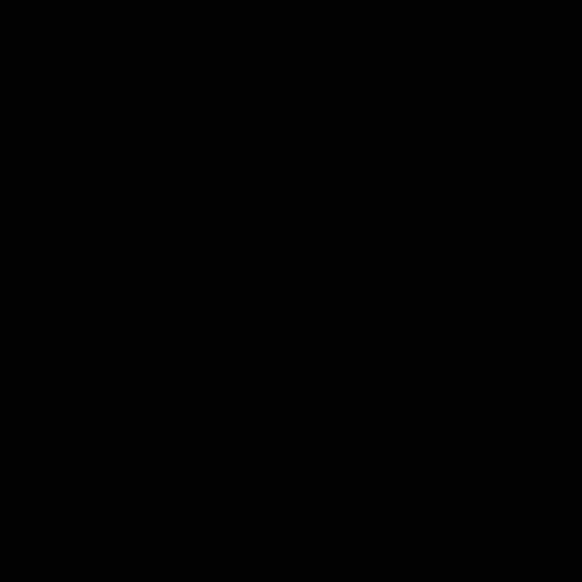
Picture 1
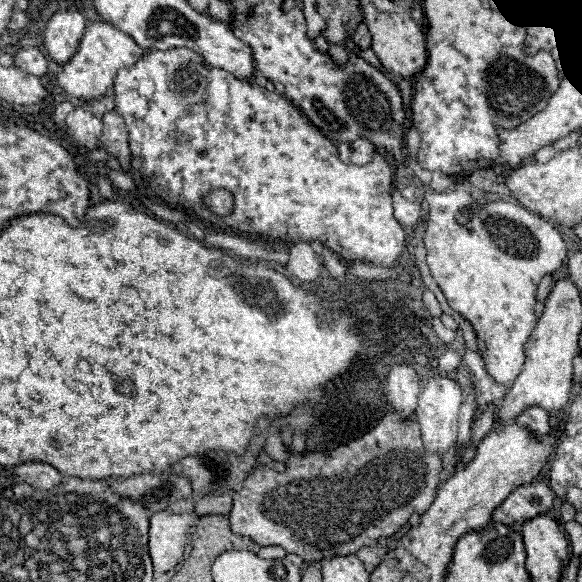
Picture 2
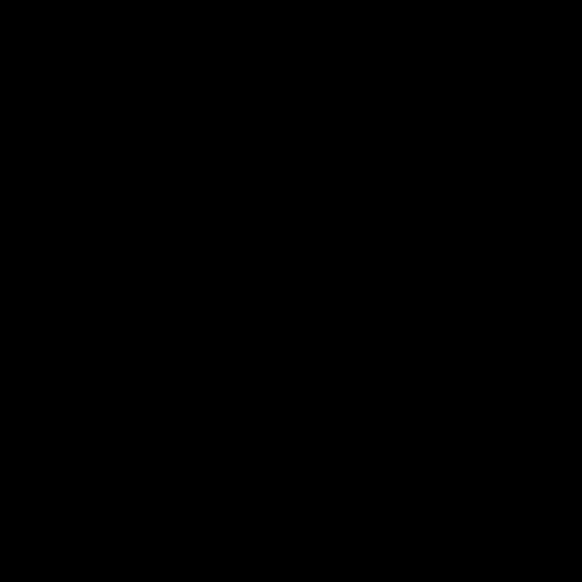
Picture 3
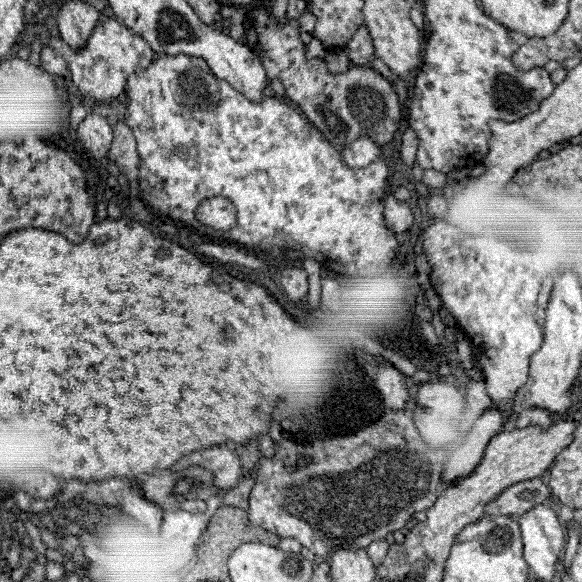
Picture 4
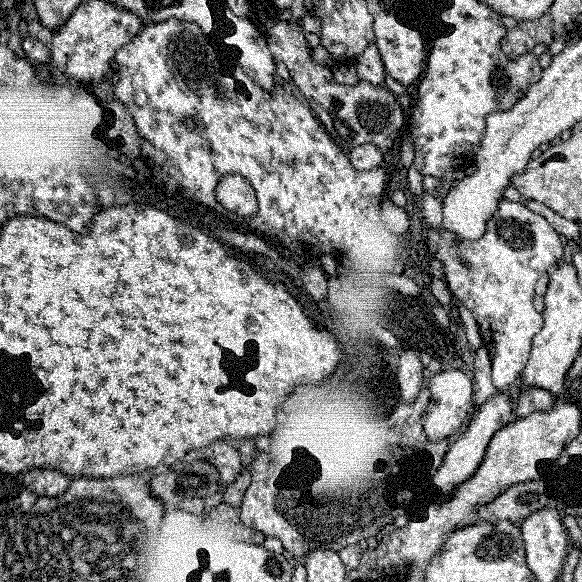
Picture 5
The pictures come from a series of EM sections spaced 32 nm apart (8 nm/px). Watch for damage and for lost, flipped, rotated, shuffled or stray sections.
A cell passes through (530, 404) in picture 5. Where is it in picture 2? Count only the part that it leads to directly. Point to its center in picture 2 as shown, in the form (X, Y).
(535, 420)

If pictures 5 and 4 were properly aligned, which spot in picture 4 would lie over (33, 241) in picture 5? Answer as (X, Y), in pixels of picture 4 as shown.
(28, 251)

